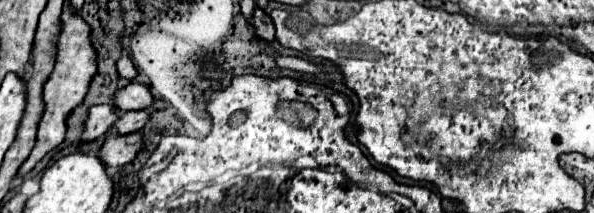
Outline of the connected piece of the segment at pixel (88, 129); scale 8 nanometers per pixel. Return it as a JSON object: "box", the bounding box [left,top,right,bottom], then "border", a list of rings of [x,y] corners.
{"box":[81,104,119,142],"border":[[[109,104],[89,108],[85,128],[81,134],[81,142],[93,142],[93,140],[101,138],[115,124],[117,118],[119,118],[119,114],[113,112],[113,106],[109,106]]]}

